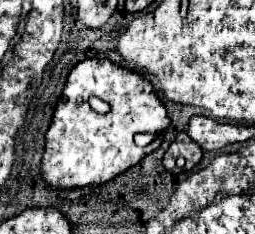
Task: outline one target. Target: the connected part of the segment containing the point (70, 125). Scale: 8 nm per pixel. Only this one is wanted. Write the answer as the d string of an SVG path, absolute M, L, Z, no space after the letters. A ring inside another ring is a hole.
M84 60L70 72L62 98L56 106L54 120L48 128L44 160L40 166L42 178L54 188L104 184L138 164L148 152L160 146L160 142L152 142L148 148L138 148L134 144L134 134L156 132L168 126L170 118L166 108L156 96L154 86L142 74L122 68L110 60ZM90 96L98 96L108 102L110 112L94 112L88 106Z

